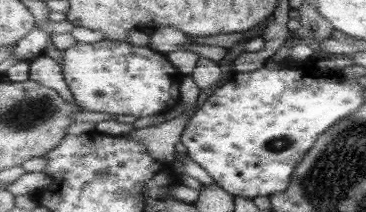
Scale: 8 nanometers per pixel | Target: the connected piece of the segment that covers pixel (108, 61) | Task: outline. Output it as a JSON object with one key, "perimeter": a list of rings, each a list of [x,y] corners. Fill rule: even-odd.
{"perimeter":[[[101,40],[93,44],[79,43],[64,51],[63,73],[80,105],[86,110],[101,111],[114,115],[135,115],[150,117],[169,113],[182,102],[180,87],[185,74],[182,73],[167,54],[154,50],[149,45],[132,45],[125,41]]]}

